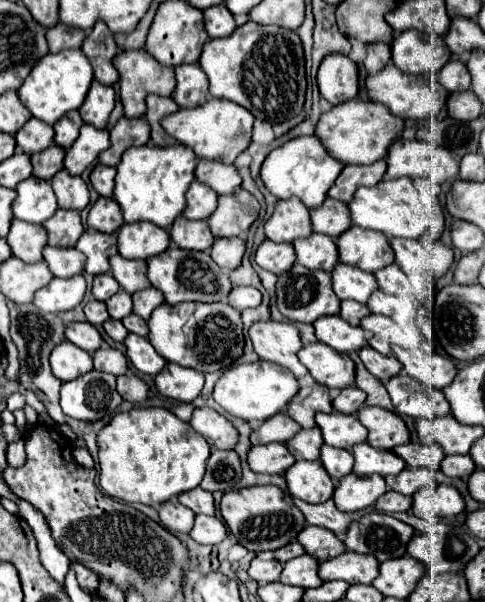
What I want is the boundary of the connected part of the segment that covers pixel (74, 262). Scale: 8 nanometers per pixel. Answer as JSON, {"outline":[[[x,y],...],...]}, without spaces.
{"outline":[[[44,248],[44,260],[48,262],[48,268],[58,278],[72,278],[74,274],[82,272],[86,256],[78,252],[76,248]]]}

